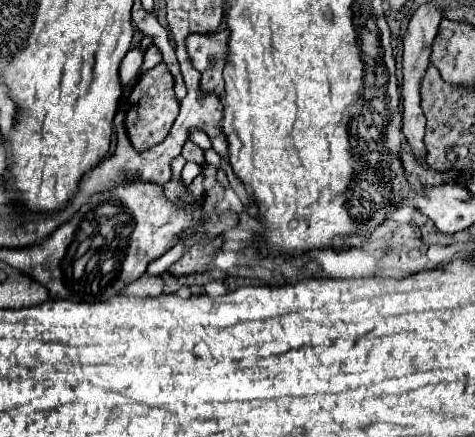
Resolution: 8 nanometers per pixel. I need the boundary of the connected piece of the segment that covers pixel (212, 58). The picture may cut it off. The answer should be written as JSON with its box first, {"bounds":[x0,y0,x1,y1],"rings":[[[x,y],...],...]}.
{"bounds":[186,31,228,95],"rings":[[[218,31],[210,35],[190,35],[186,39],[188,55],[194,65],[194,69],[200,71],[202,75],[202,85],[208,91],[214,91],[218,95],[224,93],[224,81],[222,81],[222,67],[224,67],[224,57],[226,57],[226,41],[228,41],[228,31]]]}

